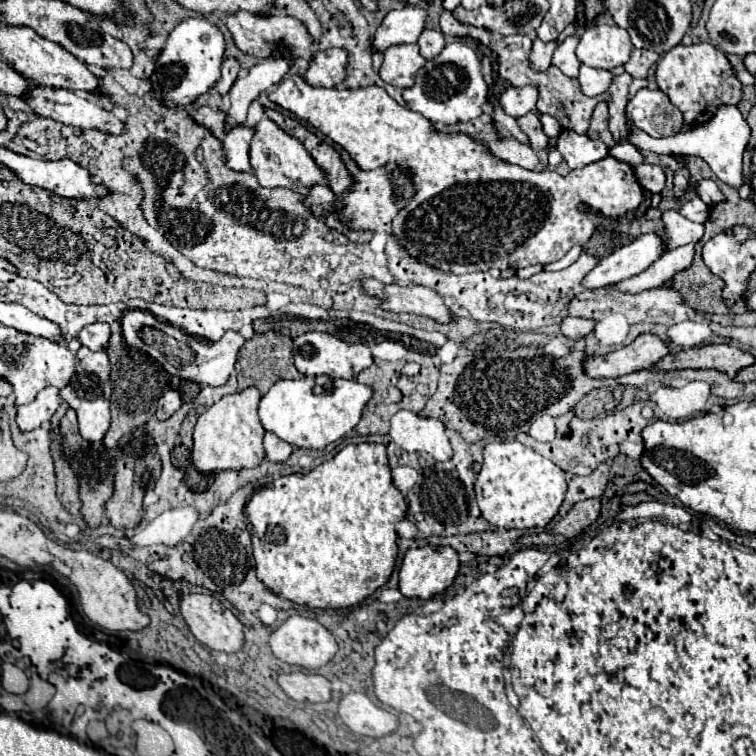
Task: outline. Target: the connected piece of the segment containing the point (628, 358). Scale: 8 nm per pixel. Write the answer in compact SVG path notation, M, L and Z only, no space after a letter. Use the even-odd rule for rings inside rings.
M643 333L639 335L633 343L621 347L621 349L615 349L611 353L607 353L605 357L591 357L585 361L585 371L587 375L591 377L619 377L619 375L627 375L627 373L633 373L633 371L641 371L641 369L651 369L659 359L663 359L665 355L669 355L669 347L661 341L659 335L655 333Z

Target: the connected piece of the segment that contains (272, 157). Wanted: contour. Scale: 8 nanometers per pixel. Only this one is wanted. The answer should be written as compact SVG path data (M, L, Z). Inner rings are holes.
M265 119L255 125L255 135L251 143L251 167L263 187L285 187L293 191L309 191L313 185L321 185L327 181L323 169L315 163L315 159L307 153L303 143L293 135L279 129L271 119Z

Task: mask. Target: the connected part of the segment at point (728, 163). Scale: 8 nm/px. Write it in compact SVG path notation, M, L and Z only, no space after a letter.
M721 107L721 111L717 111L717 115L701 125L701 127L691 127L687 131L681 131L677 135L671 135L669 139L653 139L649 137L645 131L641 129L631 129L627 141L639 149L645 151L653 151L653 153L669 153L669 155L697 155L701 157L711 171L727 185L731 187L741 187L743 185L743 171L741 171L741 159L743 159L743 151L749 143L749 135L751 129L747 125L747 121L743 119L741 111L737 107Z

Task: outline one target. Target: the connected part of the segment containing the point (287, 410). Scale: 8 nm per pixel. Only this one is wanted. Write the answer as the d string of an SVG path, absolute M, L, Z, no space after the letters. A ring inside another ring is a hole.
M327 375L281 379L263 395L259 419L267 431L273 431L293 447L325 449L329 443L353 431L373 393L371 385L359 383L357 379L331 379Z

